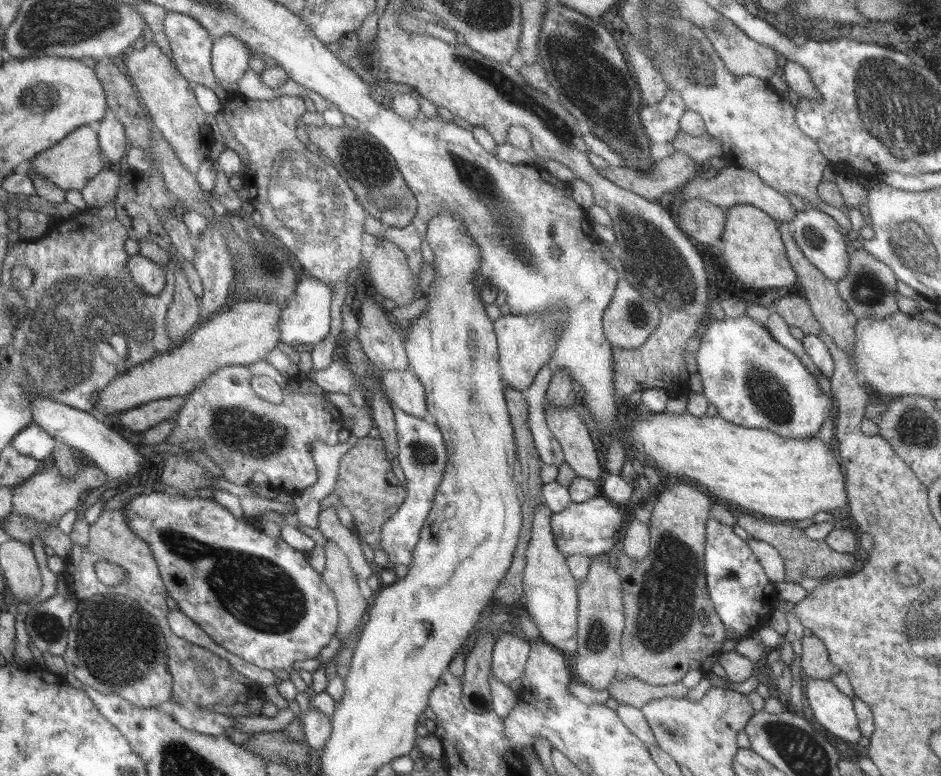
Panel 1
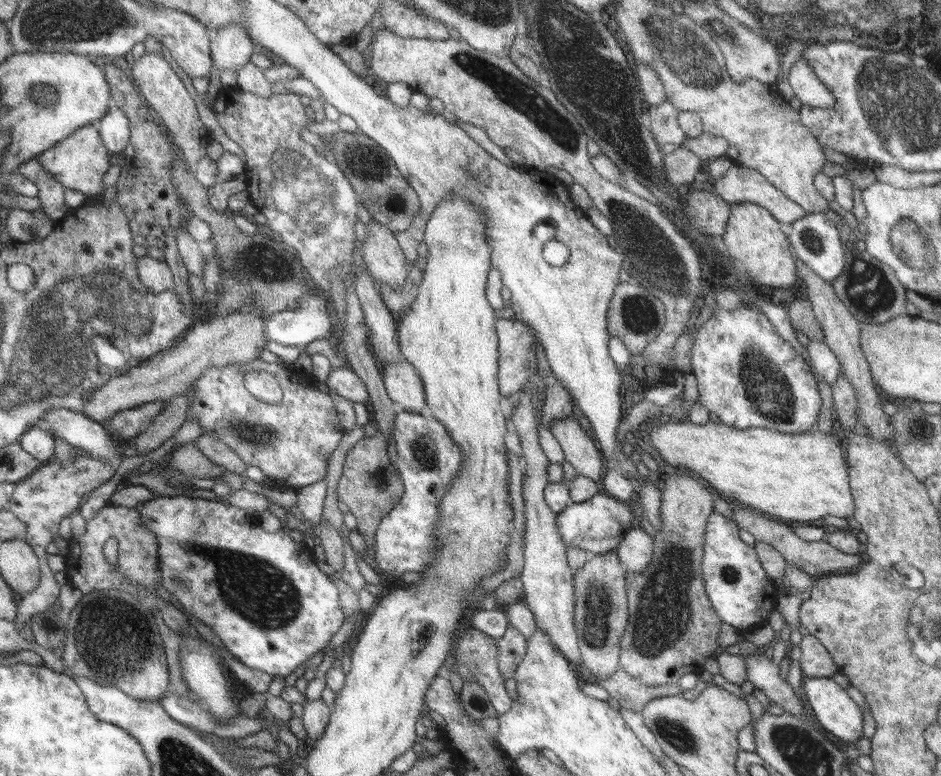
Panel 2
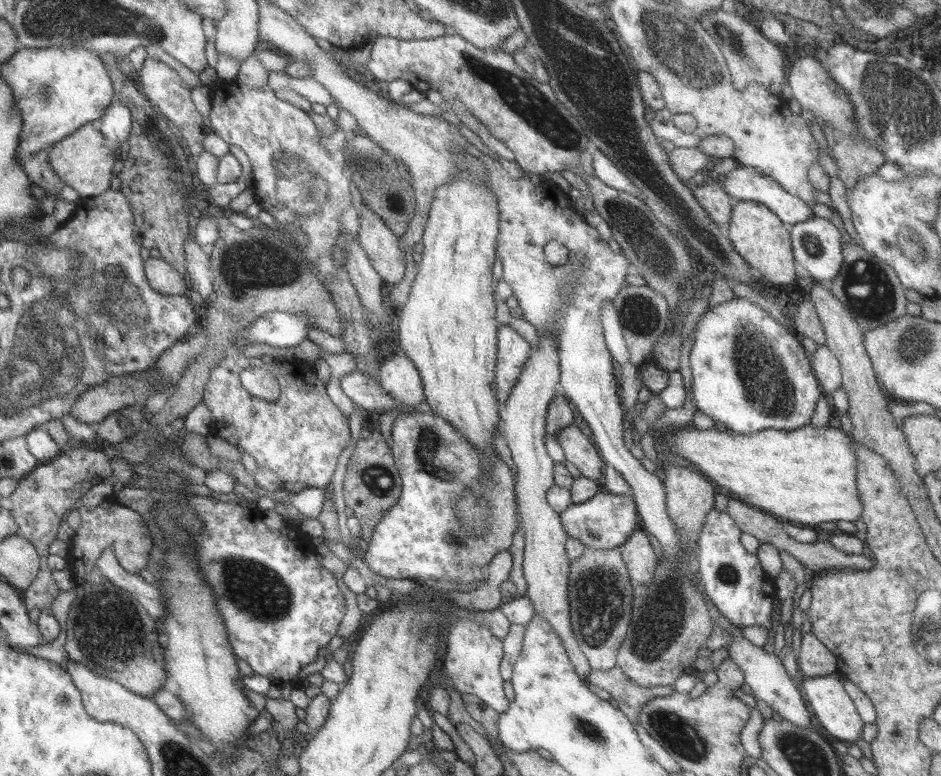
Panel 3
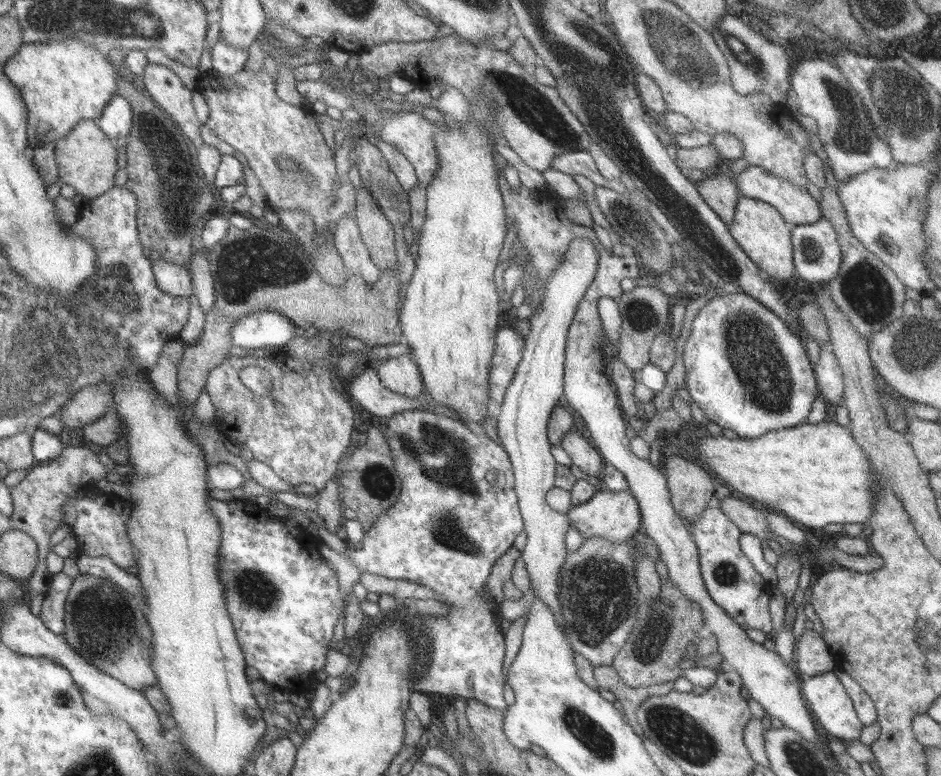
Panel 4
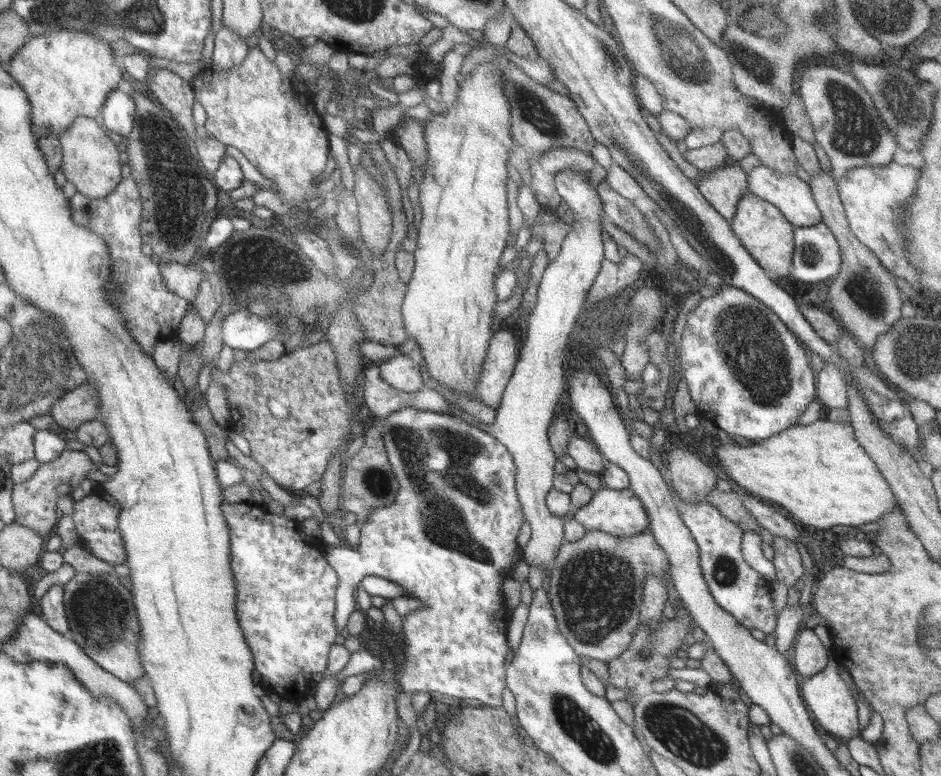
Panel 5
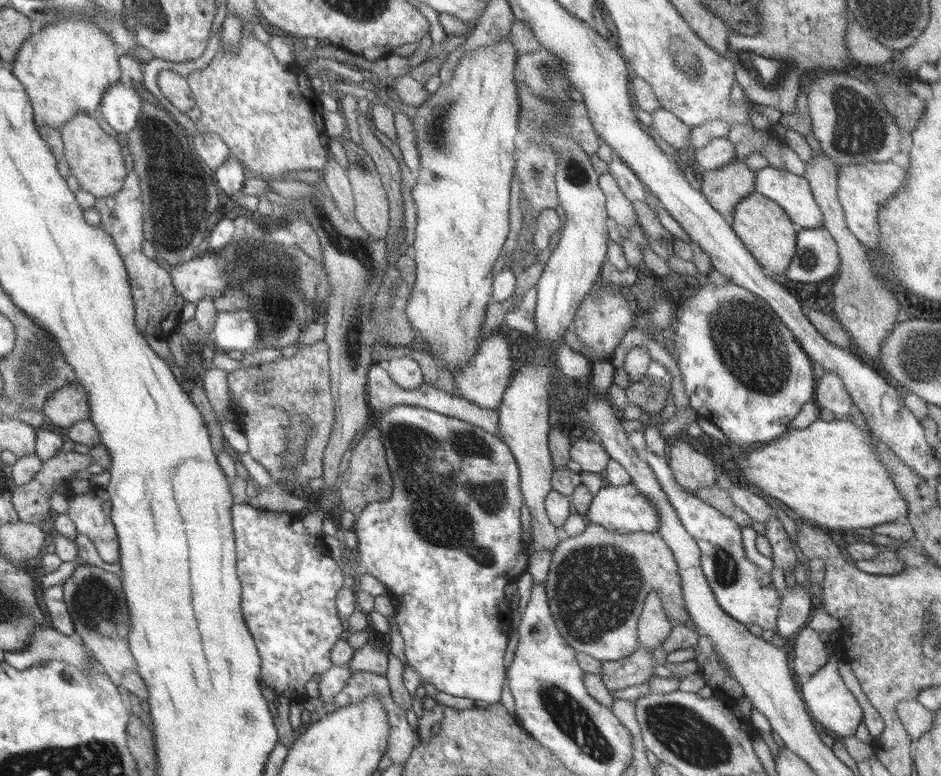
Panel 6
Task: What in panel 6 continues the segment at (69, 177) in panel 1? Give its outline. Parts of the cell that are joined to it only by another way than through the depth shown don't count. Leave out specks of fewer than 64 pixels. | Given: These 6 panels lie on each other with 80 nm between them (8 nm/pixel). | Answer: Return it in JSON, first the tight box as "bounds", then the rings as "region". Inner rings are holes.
{"bounds":[58,113,126,199],"region":[[[82,113],[58,129],[64,144],[65,169],[76,177],[80,189],[90,192],[96,199],[112,196],[121,190],[126,176],[122,146],[102,130],[94,116]]]}

